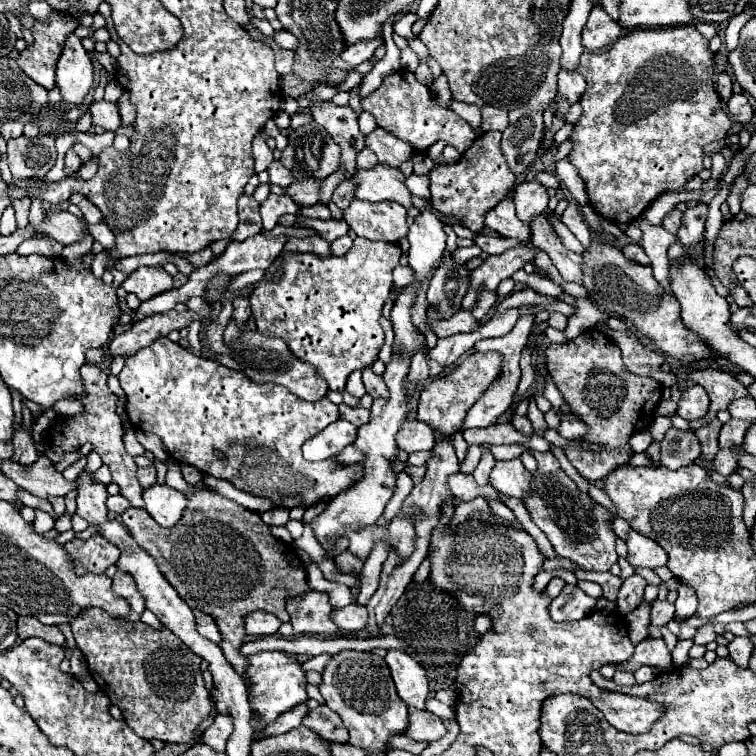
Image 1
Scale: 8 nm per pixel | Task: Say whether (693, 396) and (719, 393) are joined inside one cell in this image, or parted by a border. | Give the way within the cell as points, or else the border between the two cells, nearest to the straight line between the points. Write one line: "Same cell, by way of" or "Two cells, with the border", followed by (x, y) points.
Two cells, with the border (689, 422), (704, 417), (708, 412), (710, 404), (710, 398), (704, 387), (696, 384)

